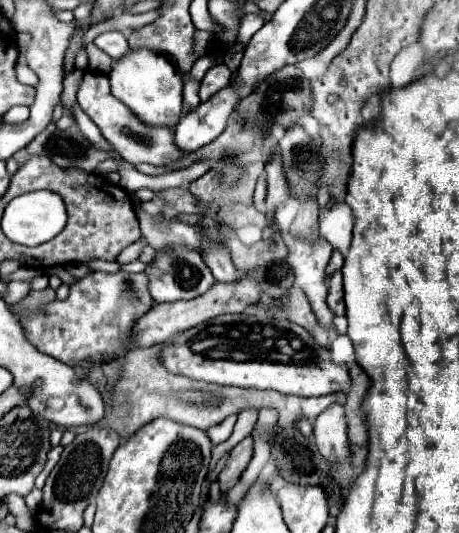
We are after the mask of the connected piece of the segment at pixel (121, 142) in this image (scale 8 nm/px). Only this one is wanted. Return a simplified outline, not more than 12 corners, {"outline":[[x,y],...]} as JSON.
{"outline":[[85,71],[77,101],[131,165],[187,153],[173,127],[149,127],[111,95],[107,75]]}

